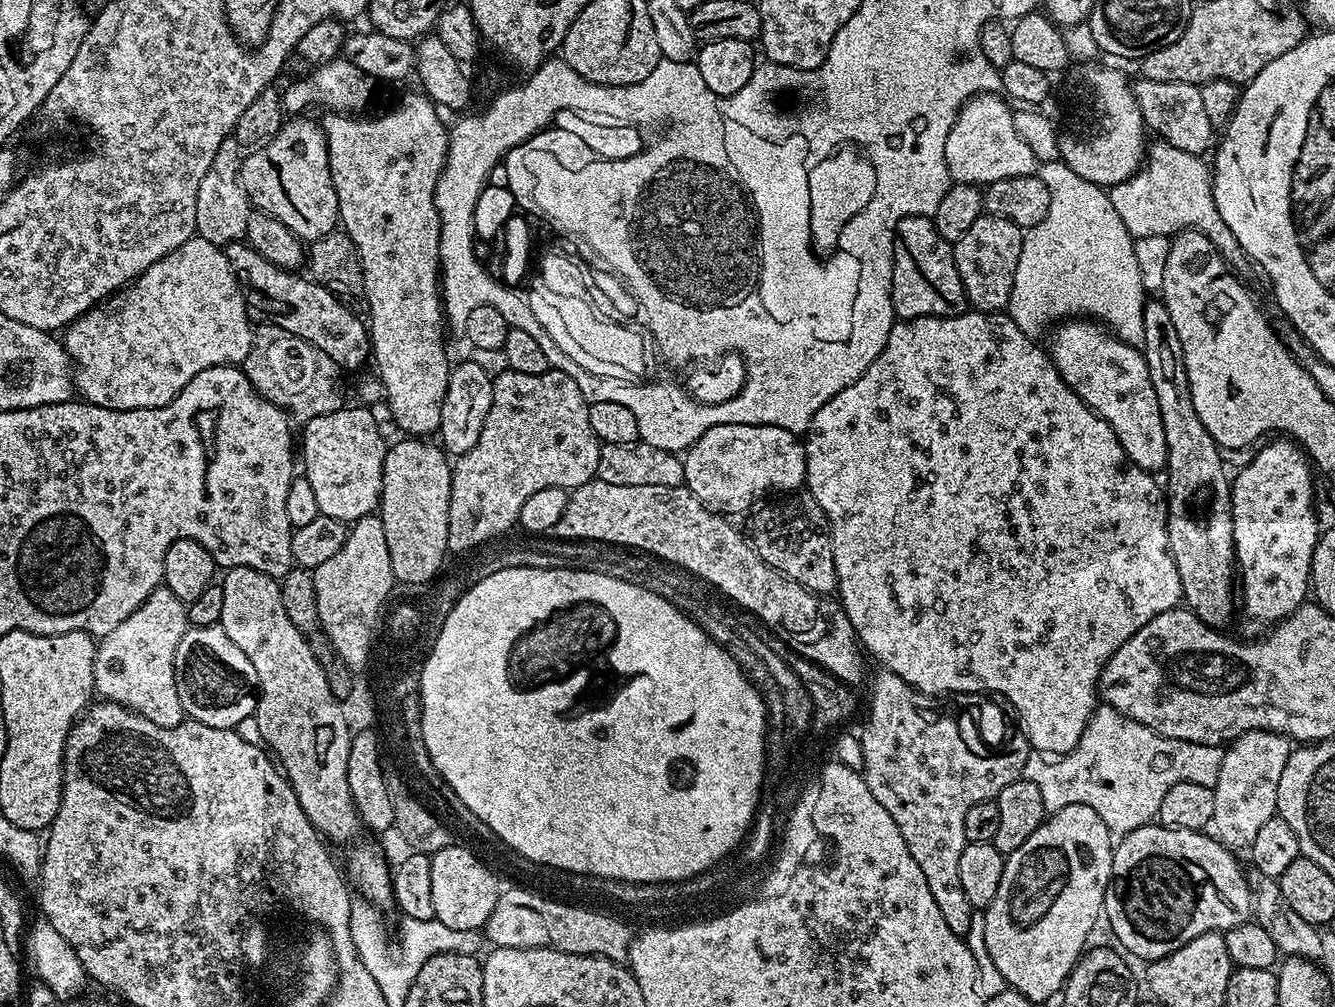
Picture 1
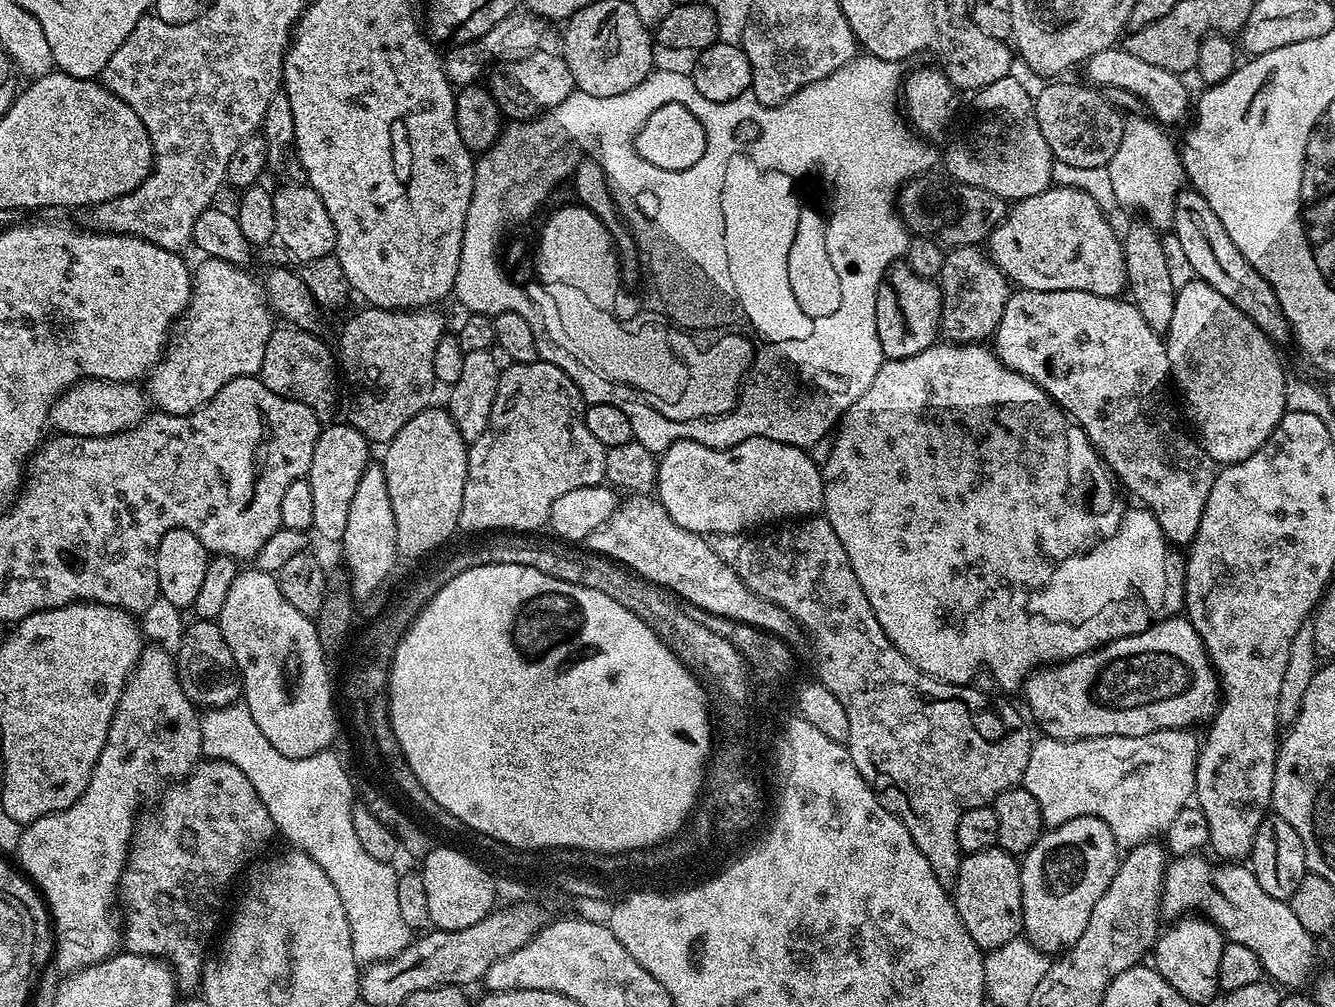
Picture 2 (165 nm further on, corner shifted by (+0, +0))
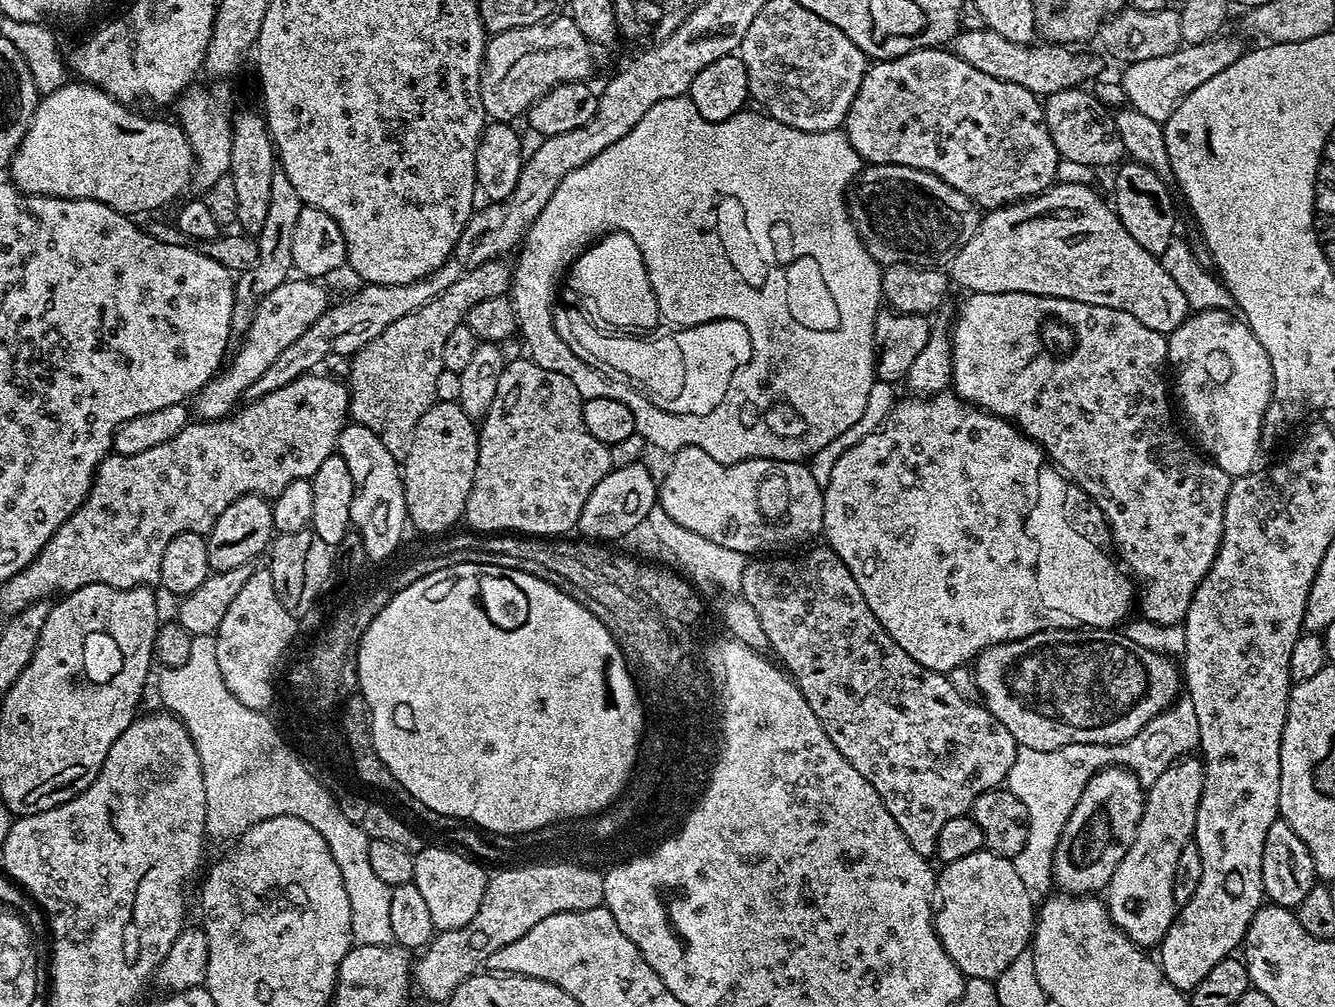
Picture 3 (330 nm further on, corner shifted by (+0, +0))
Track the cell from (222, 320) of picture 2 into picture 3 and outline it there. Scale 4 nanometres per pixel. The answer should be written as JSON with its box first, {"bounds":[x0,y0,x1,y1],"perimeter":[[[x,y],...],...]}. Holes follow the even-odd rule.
{"bounds":[194,278,330,420],"perimeter":[[[289,278],[282,286],[270,290],[268,296],[263,296],[256,305],[256,313],[250,322],[247,336],[239,341],[240,349],[236,357],[229,359],[213,376],[212,380],[200,387],[194,397],[194,412],[200,420],[221,420],[229,415],[244,400],[244,392],[258,378],[262,378],[265,370],[274,363],[274,358],[291,346],[301,334],[306,334],[310,326],[314,326],[317,318],[330,307],[328,292],[323,283],[312,278]],[[232,360],[232,361],[231,361]]]}

